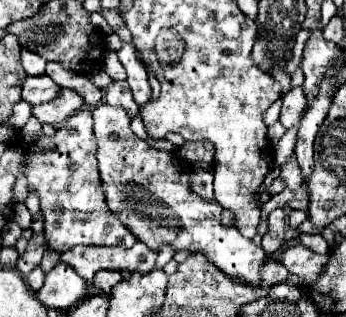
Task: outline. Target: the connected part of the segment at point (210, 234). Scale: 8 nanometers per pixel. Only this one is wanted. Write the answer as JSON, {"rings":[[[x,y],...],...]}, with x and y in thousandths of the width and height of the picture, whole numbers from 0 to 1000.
{"rings":[[[292,322],[263,347],[263,366],[280,435],[286,555],[327,681],[436,789],[494,776],[500,789],[581,795],[668,883],[754,909],[749,858],[772,814],[760,776],[708,751],[679,713],[639,713],[639,650],[621,631],[581,631],[546,593],[552,524],[488,479],[448,473],[425,442],[396,435],[379,410],[379,372],[355,341]]]}

